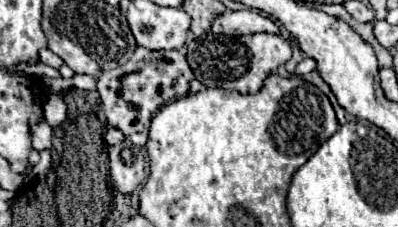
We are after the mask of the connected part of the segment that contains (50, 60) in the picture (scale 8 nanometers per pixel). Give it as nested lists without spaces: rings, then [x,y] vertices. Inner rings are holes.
[[[42,48],[38,56],[40,56],[40,62],[42,62],[42,64],[48,64],[48,66],[52,66],[52,68],[60,68],[60,66],[64,64],[64,62],[62,62],[52,50],[48,50],[48,48]]]

